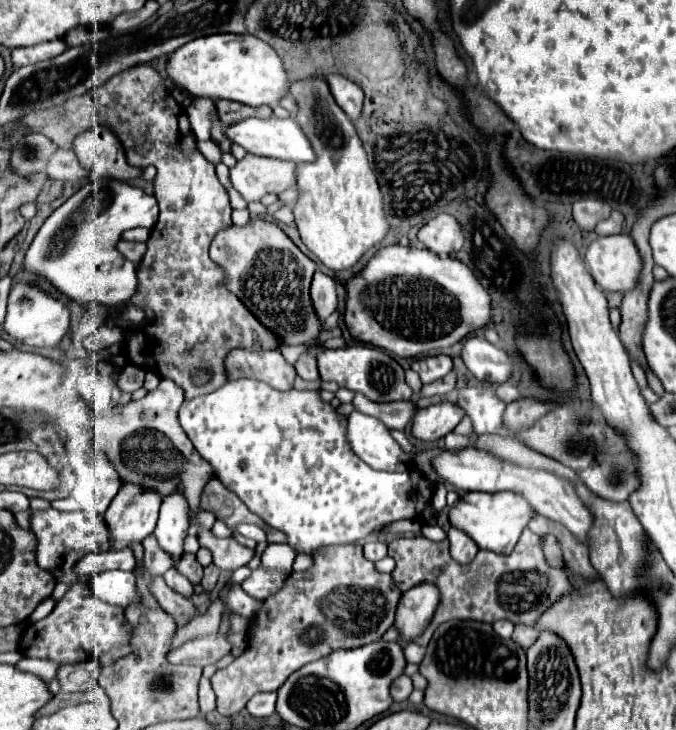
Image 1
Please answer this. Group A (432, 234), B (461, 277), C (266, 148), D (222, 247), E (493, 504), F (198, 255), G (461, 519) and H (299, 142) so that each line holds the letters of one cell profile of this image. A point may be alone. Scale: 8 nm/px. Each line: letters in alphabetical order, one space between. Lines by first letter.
A
B
C H
D
E G
F

